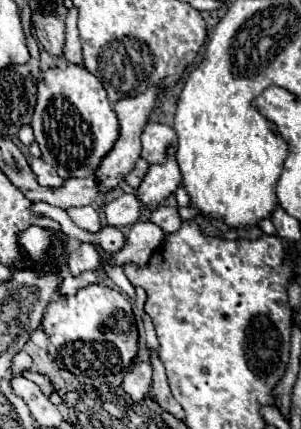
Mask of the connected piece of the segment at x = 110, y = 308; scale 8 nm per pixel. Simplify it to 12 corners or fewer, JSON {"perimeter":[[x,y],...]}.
{"perimeter":[[90,284],[42,318],[52,360],[76,376],[138,354],[130,302]]}

